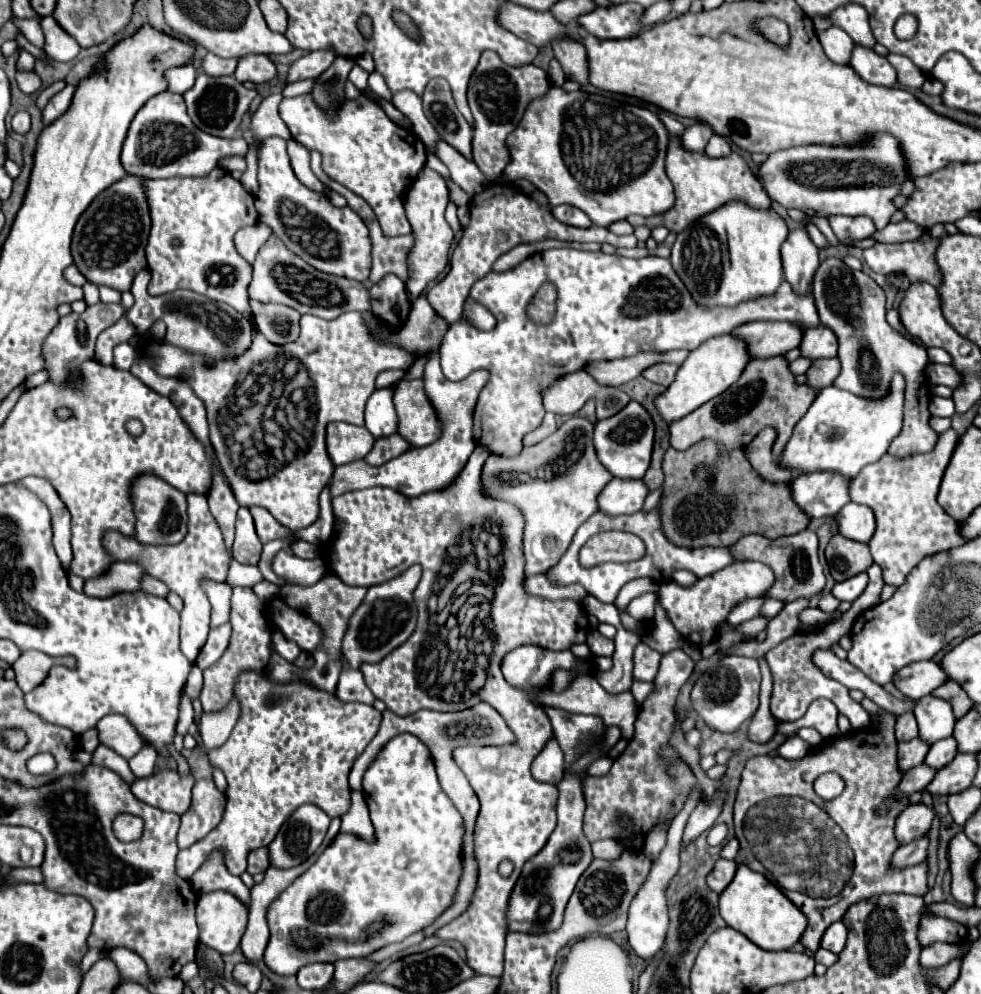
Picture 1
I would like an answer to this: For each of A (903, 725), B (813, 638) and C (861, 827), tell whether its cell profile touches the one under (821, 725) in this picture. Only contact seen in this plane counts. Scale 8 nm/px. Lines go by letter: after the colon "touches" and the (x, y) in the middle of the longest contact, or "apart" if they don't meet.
A: apart
B: touches (809, 706)
C: touches (834, 737)

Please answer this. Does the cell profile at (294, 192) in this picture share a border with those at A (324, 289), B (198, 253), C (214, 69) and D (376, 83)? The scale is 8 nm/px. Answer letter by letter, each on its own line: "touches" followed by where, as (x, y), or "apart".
A: touches (312, 265)
B: touches (255, 208)
C: apart
D: apart

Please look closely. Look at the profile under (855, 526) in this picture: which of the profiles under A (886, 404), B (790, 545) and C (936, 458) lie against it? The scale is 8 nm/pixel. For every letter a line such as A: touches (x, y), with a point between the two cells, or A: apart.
A: apart
B: apart
C: touches (873, 513)

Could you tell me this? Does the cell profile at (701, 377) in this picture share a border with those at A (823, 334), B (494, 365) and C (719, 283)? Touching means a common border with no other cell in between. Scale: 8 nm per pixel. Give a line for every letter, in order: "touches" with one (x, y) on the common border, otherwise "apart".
A: apart
B: touches (709, 339)
C: apart

